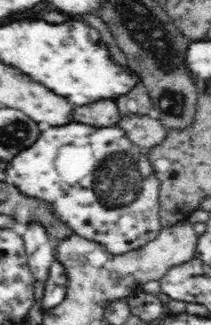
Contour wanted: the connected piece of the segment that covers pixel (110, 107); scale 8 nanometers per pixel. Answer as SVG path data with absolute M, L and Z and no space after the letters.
M103 99L103 101L95 101L93 105L87 105L87 107L77 107L73 111L73 119L79 123L93 125L95 128L117 126L122 117L115 100Z

